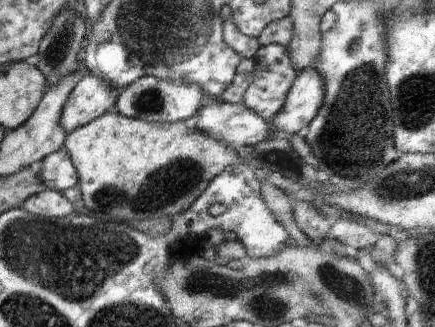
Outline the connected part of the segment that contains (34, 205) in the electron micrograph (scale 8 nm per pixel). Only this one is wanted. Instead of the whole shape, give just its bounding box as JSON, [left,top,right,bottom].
[22,188,74,218]

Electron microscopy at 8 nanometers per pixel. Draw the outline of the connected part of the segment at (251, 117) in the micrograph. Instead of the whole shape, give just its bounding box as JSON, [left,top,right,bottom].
[196,100,272,148]

